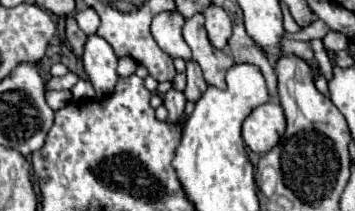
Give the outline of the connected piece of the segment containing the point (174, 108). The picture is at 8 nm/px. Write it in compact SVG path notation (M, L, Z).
M170 89L166 95L164 95L164 105L168 109L168 123L184 123L184 105L186 105L186 97L184 93L176 91L176 89Z

